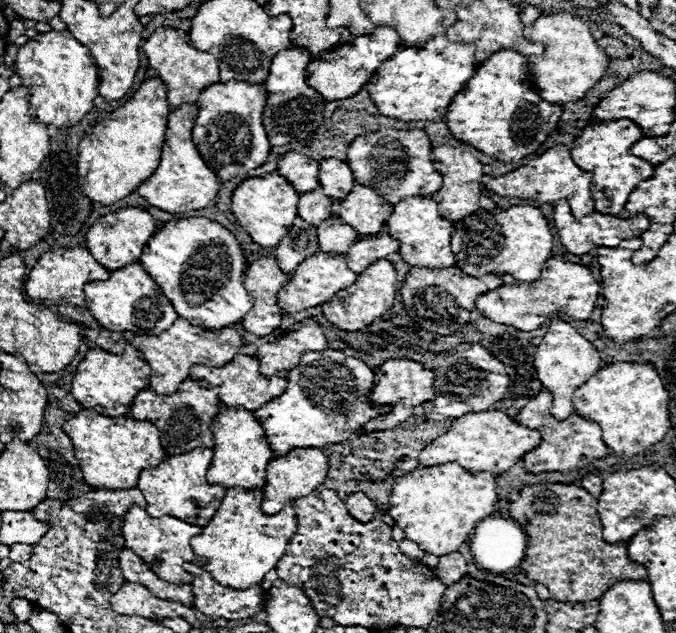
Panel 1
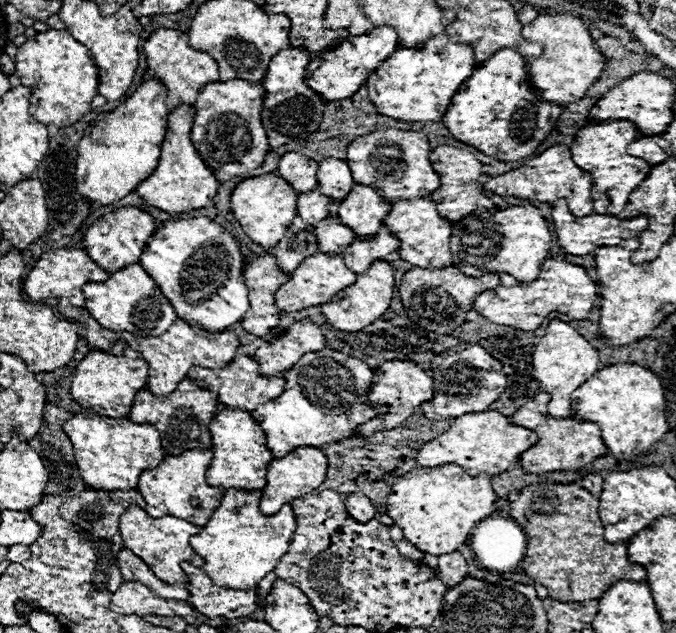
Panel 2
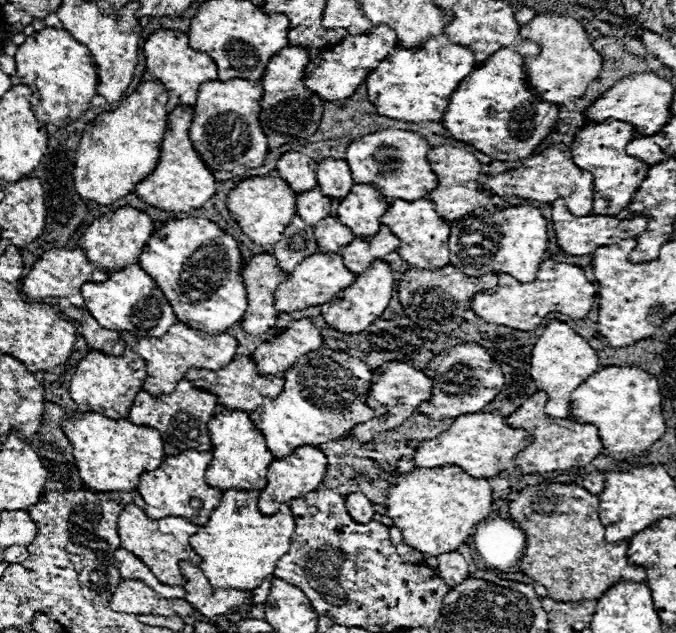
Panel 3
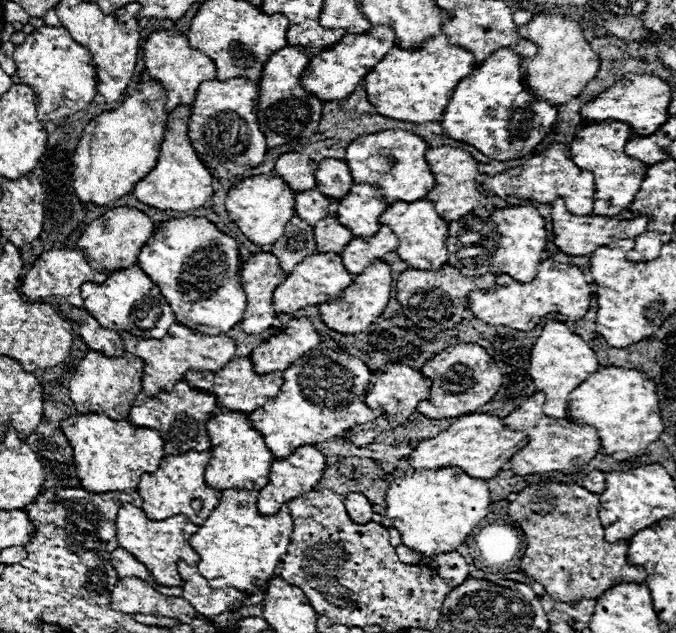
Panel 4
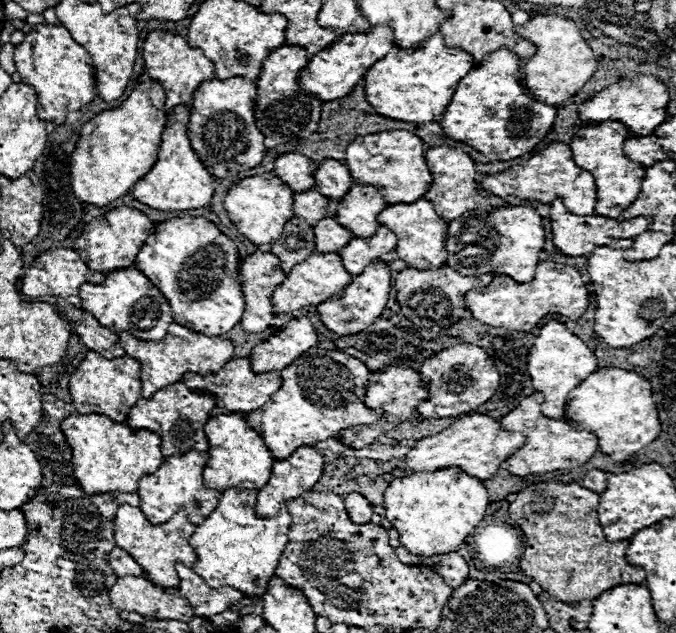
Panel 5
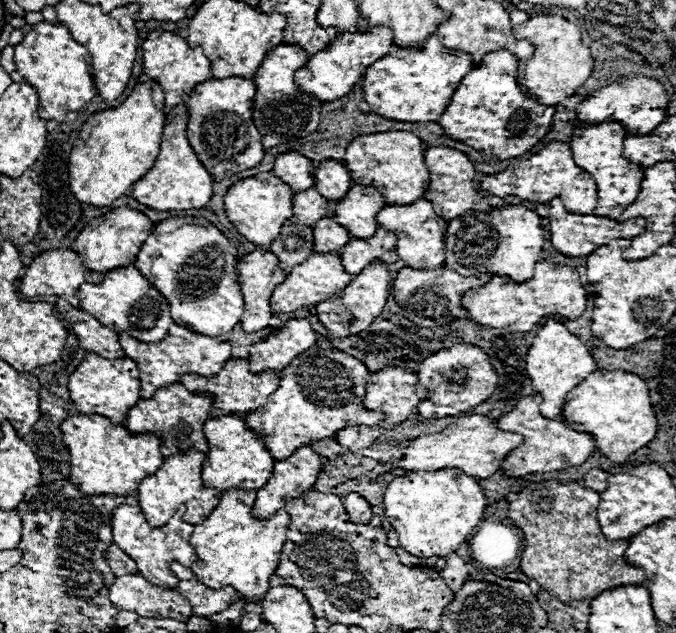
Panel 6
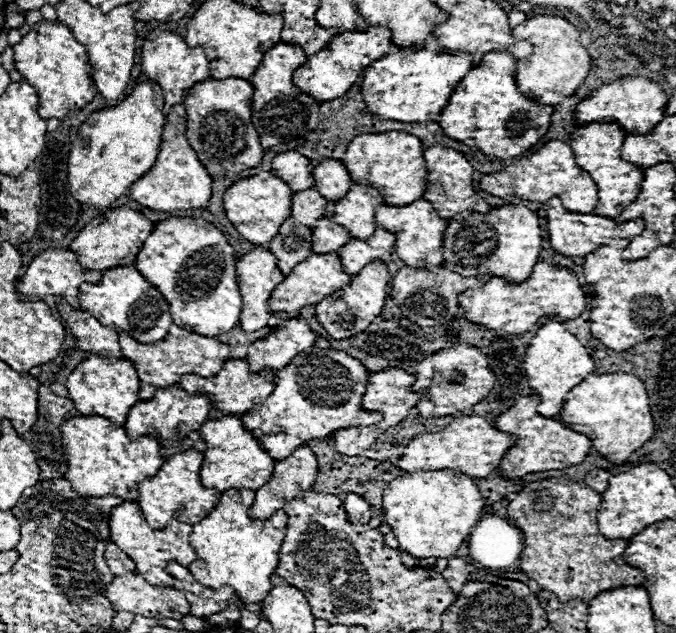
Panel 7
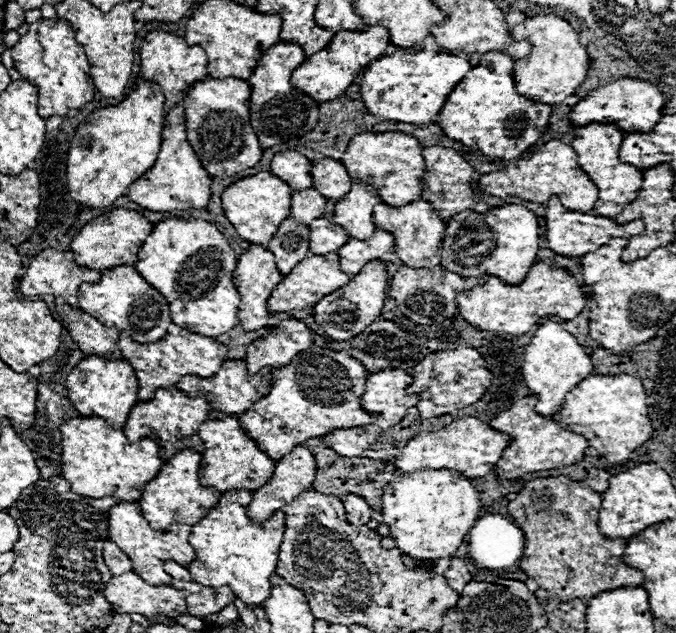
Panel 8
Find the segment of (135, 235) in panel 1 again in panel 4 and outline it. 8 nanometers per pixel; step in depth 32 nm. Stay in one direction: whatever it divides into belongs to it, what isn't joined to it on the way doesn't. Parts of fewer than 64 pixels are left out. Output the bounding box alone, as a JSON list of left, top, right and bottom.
[76,206,156,272]

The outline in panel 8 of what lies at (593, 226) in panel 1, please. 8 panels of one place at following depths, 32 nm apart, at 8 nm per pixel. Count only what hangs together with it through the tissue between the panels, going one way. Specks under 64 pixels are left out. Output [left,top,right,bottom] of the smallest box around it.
[546,196,644,256]

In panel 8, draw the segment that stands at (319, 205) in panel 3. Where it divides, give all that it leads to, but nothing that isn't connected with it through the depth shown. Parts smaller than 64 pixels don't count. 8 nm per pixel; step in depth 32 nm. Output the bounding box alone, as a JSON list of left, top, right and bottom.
[290,188,326,226]

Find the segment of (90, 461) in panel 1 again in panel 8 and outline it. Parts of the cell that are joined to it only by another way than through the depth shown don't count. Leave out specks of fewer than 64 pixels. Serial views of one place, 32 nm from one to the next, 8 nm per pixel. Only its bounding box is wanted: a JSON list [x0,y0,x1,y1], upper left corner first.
[60,416,162,502]

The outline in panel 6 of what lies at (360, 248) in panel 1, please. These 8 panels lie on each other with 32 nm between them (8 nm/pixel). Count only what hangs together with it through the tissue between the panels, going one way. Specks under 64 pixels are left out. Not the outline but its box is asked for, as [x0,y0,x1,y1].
[338,228,396,276]

